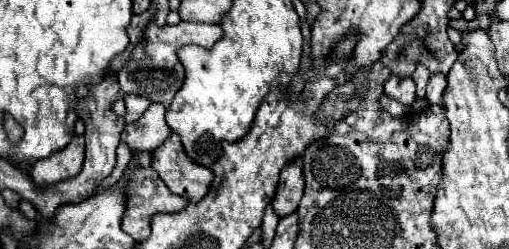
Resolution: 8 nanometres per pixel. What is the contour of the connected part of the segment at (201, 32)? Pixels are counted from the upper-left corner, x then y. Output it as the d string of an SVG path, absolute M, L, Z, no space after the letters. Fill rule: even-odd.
M179 22L175 26L165 24L163 28L159 28L157 24L149 24L143 30L143 40L145 40L145 52L147 58L145 60L129 60L125 62L119 72L119 86L123 94L137 94L143 98L149 98L151 102L159 102L169 106L173 96L177 94L177 90L183 84L183 66L177 60L177 48L185 46L185 44L197 44L203 48L211 48L217 38L221 38L221 26L219 24L197 24L197 22Z

